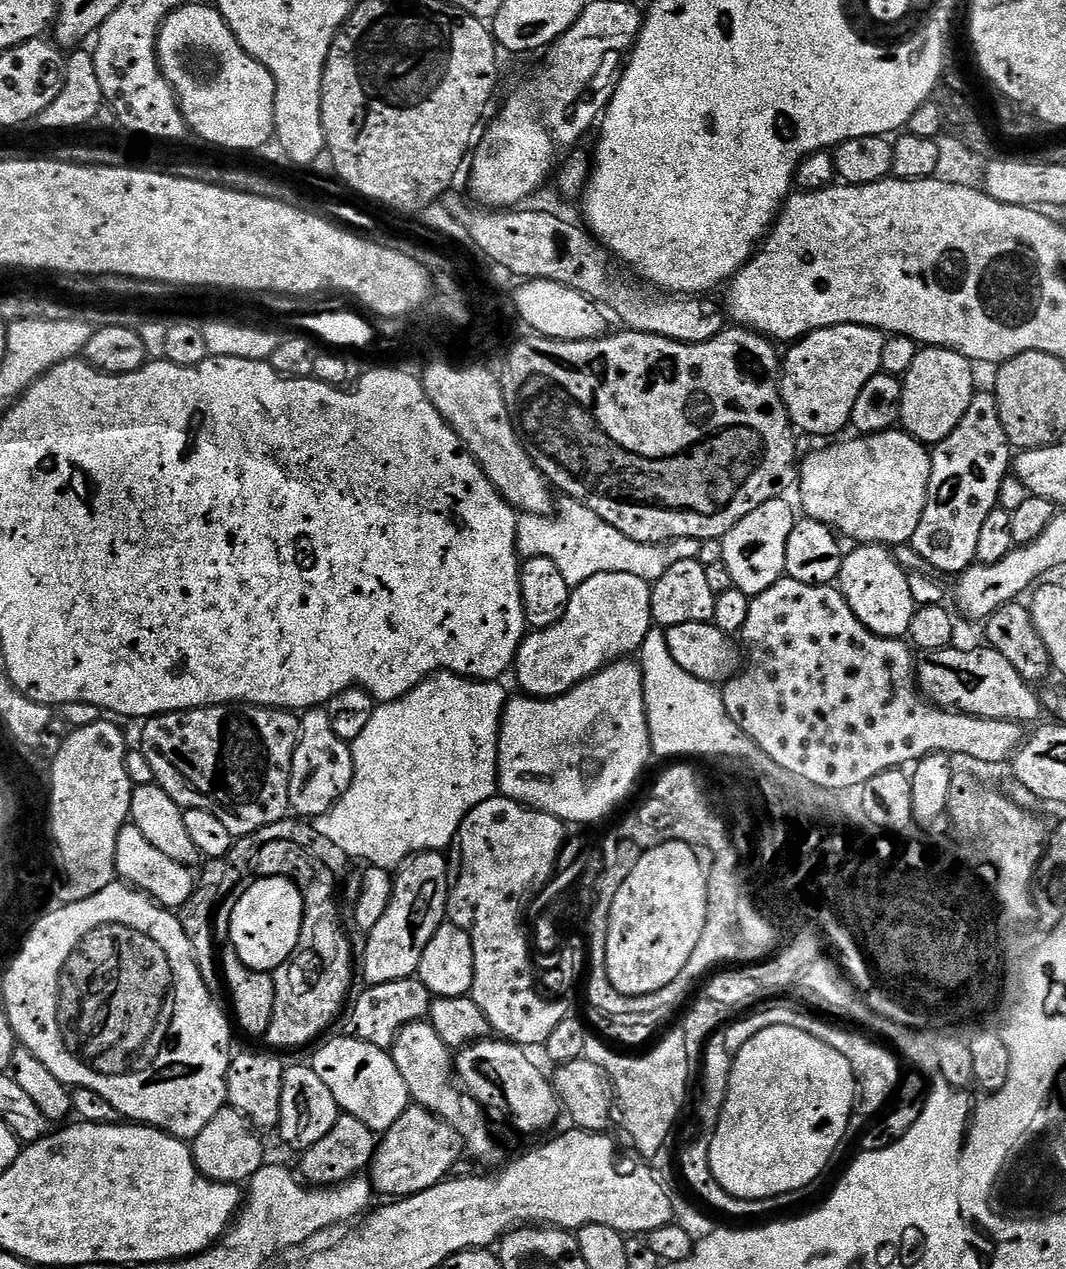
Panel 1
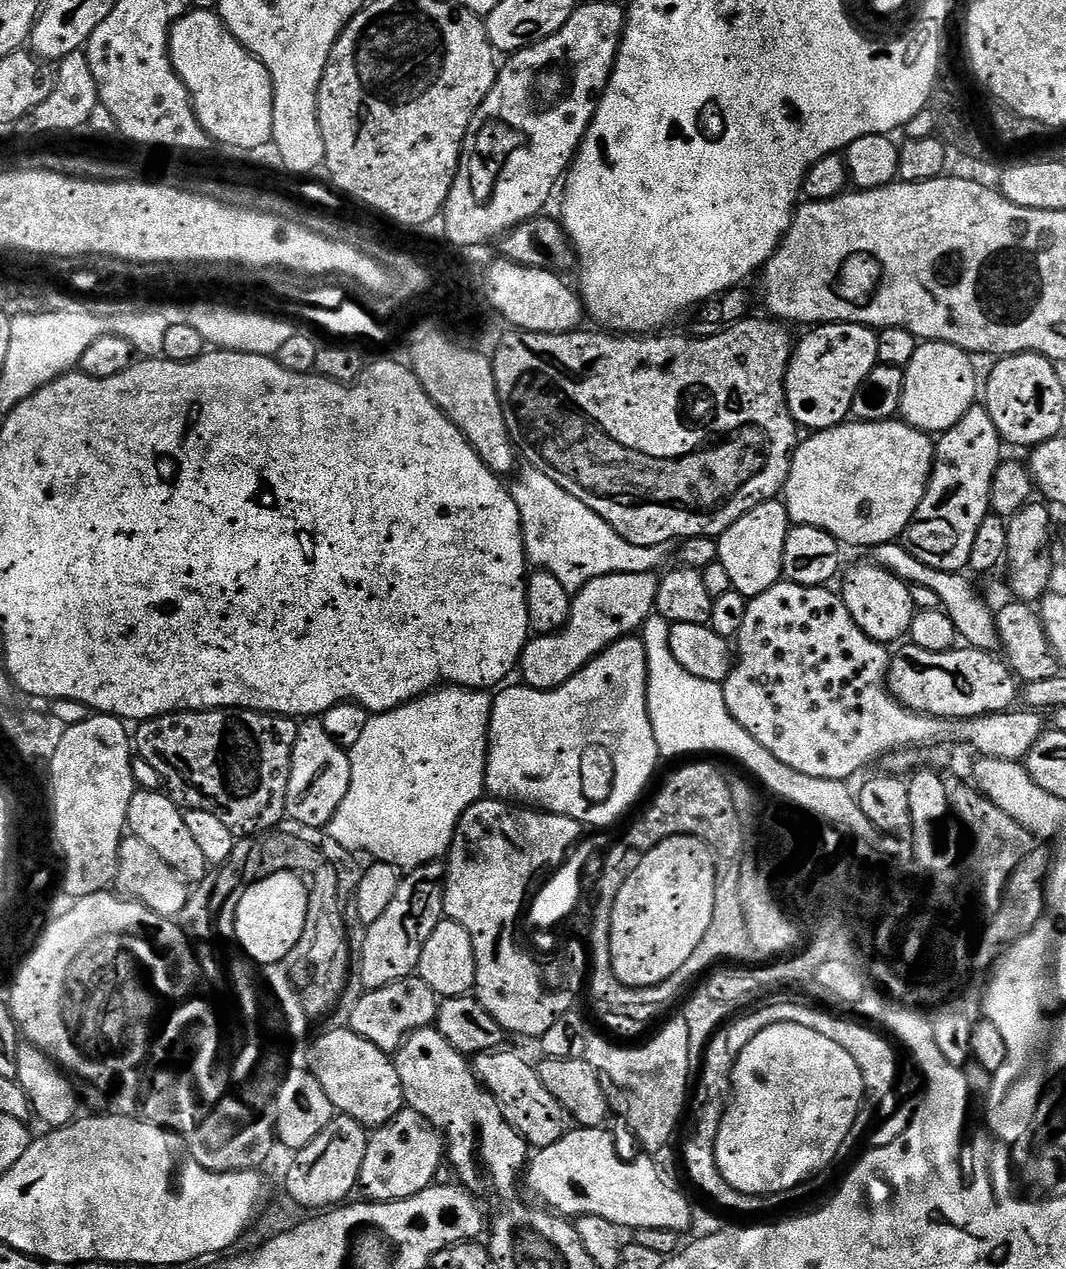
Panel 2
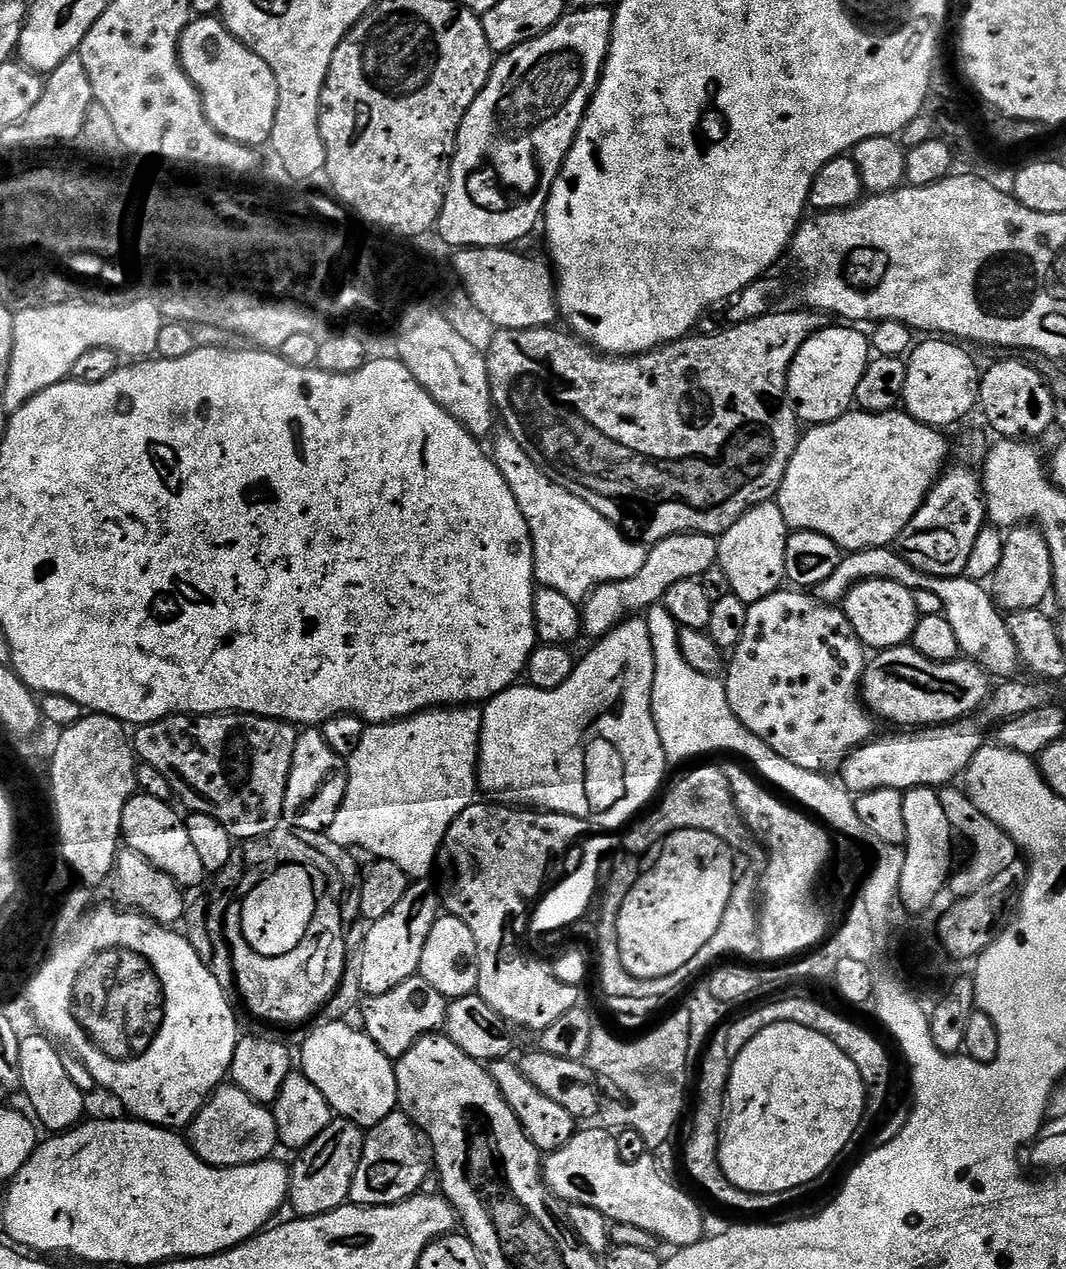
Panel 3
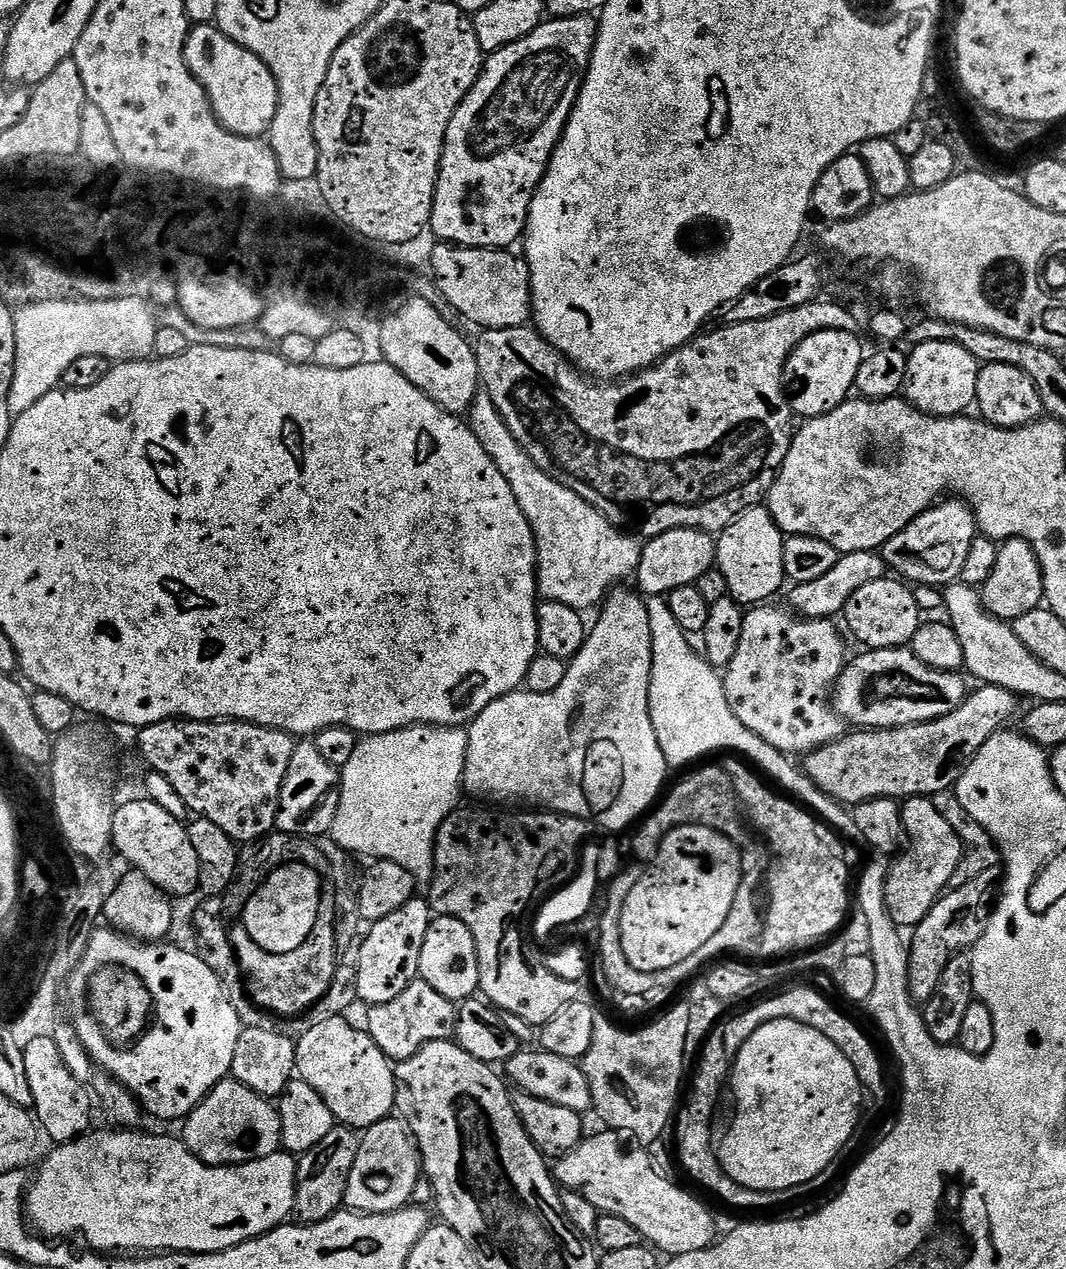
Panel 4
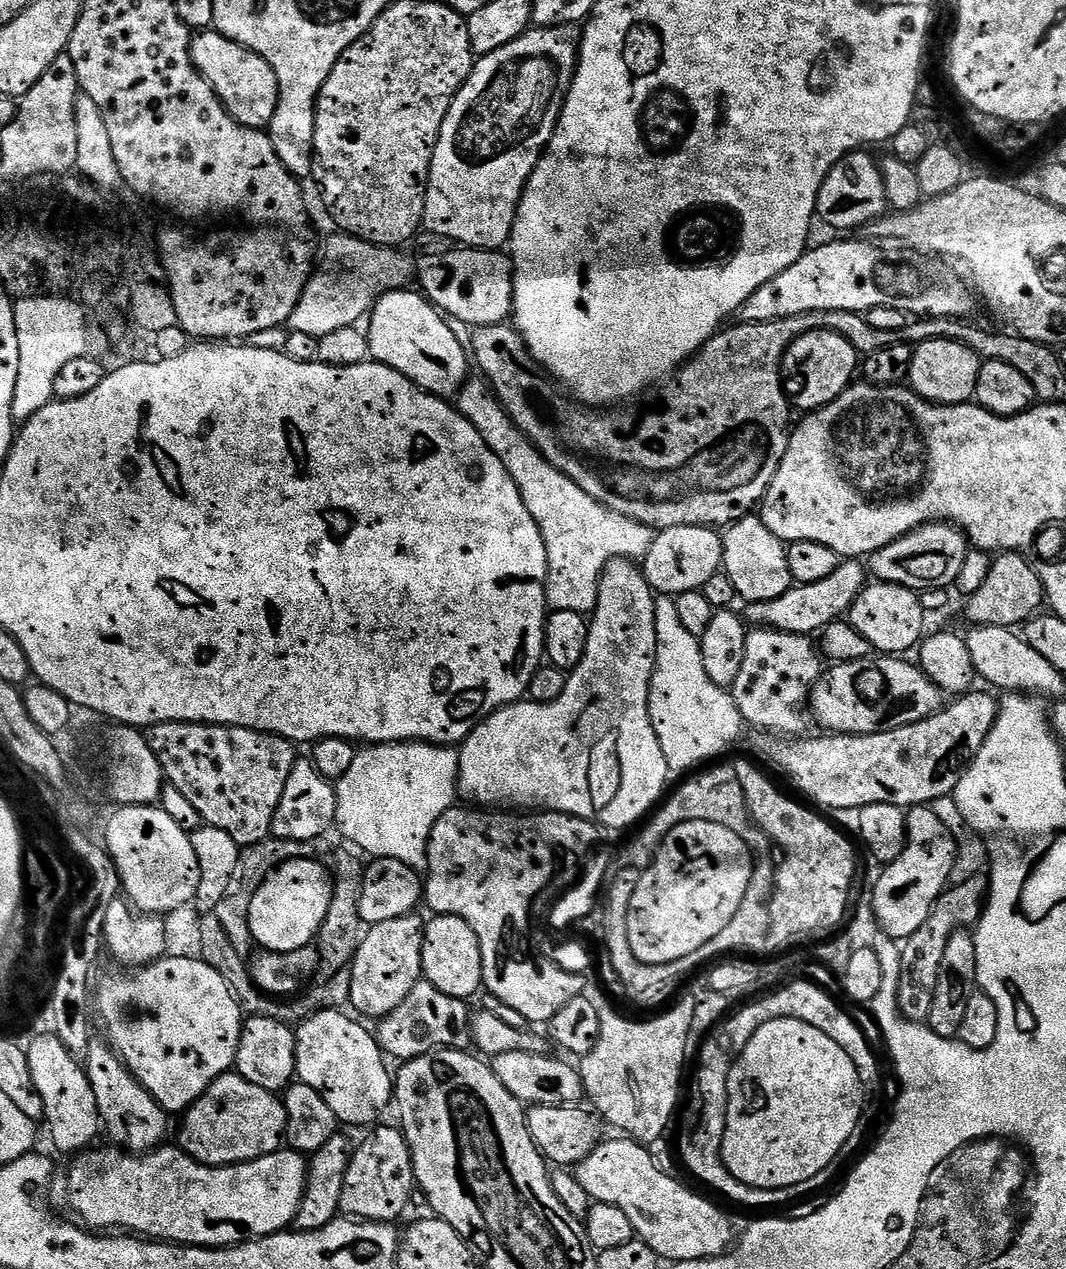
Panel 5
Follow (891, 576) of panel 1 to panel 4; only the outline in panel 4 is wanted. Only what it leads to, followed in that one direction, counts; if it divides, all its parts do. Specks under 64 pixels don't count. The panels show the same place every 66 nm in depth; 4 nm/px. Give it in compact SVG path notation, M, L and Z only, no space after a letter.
M885 578L878 582L870 582L867 586L862 586L850 597L850 602L846 602L842 613L842 620L848 623L848 628L864 643L865 649L873 648L903 648L911 645L914 634L918 631L922 623L922 613L916 601L915 591L907 583L896 578Z

